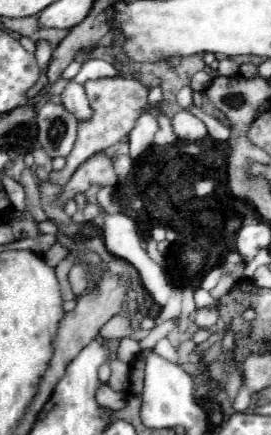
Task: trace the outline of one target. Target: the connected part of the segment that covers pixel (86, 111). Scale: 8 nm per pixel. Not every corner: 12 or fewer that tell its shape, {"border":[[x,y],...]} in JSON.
{"border":[[71,81],[61,93],[63,107],[77,121],[91,119],[83,85]]}

